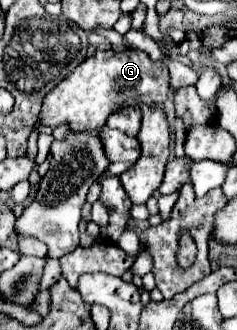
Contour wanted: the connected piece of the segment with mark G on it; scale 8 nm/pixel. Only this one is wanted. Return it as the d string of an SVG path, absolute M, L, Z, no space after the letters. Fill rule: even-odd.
M139 49L97 51L81 65L77 65L77 69L67 79L63 79L53 91L45 95L39 121L51 129L67 125L67 131L71 133L95 131L105 127L105 121L113 111L119 111L123 107L161 105L167 101L167 95L169 73L167 69L155 69L155 63L147 57L147 53Z

